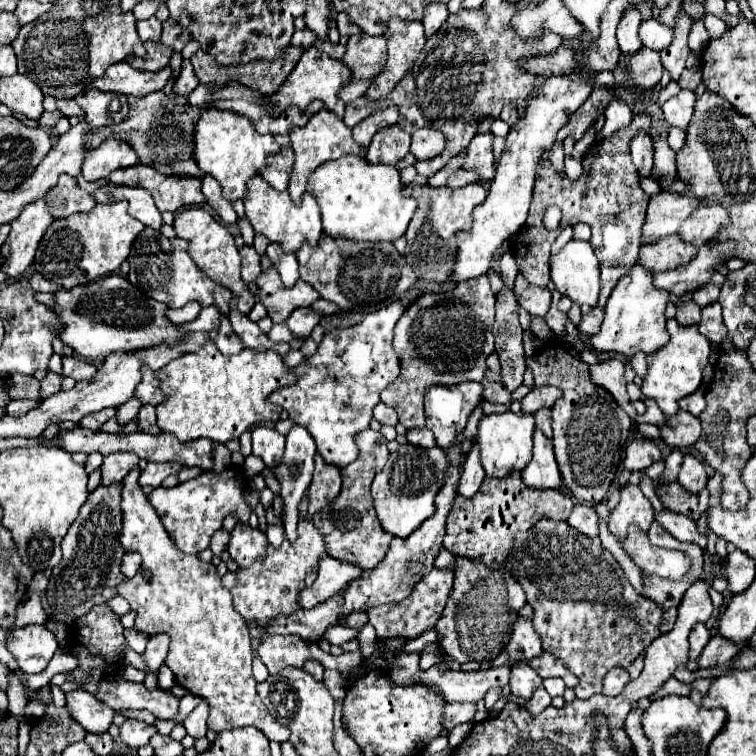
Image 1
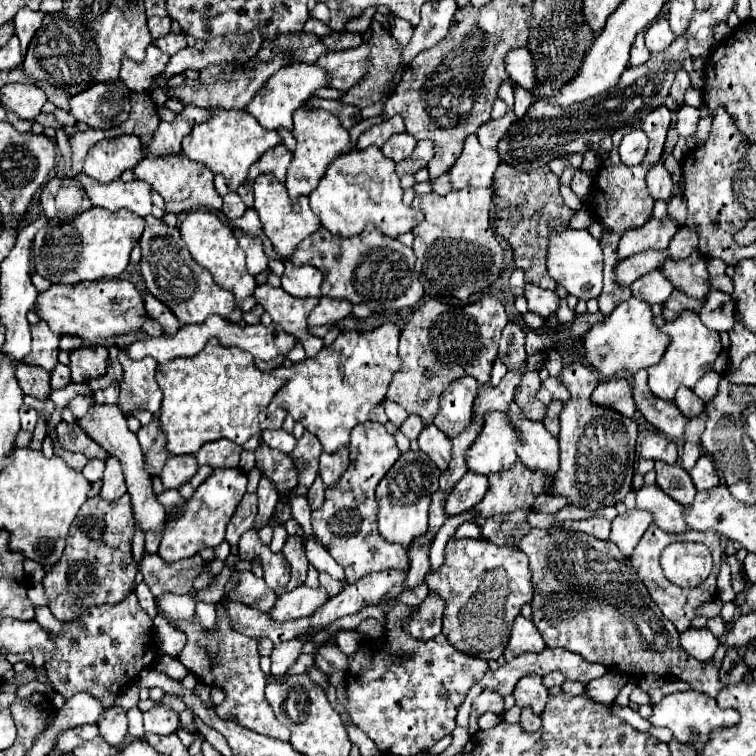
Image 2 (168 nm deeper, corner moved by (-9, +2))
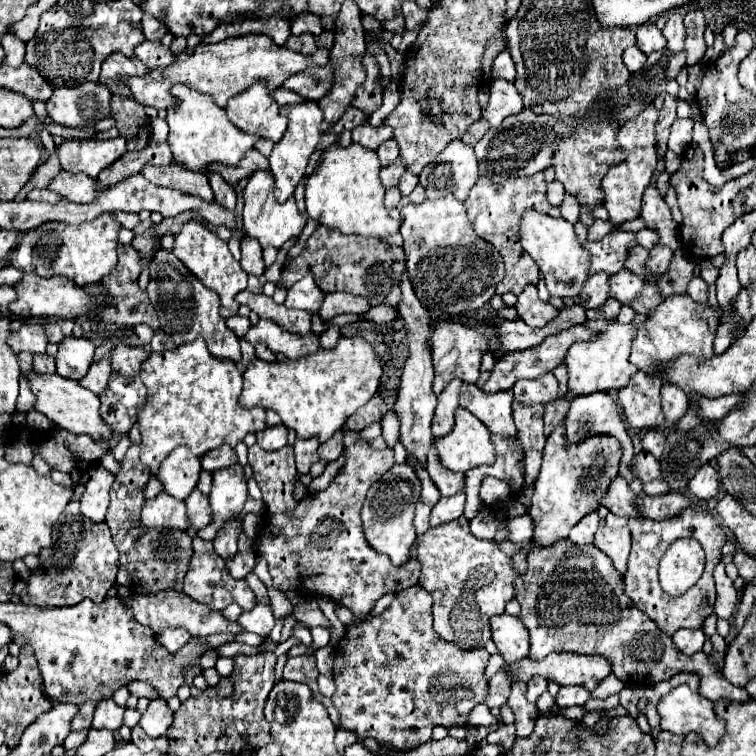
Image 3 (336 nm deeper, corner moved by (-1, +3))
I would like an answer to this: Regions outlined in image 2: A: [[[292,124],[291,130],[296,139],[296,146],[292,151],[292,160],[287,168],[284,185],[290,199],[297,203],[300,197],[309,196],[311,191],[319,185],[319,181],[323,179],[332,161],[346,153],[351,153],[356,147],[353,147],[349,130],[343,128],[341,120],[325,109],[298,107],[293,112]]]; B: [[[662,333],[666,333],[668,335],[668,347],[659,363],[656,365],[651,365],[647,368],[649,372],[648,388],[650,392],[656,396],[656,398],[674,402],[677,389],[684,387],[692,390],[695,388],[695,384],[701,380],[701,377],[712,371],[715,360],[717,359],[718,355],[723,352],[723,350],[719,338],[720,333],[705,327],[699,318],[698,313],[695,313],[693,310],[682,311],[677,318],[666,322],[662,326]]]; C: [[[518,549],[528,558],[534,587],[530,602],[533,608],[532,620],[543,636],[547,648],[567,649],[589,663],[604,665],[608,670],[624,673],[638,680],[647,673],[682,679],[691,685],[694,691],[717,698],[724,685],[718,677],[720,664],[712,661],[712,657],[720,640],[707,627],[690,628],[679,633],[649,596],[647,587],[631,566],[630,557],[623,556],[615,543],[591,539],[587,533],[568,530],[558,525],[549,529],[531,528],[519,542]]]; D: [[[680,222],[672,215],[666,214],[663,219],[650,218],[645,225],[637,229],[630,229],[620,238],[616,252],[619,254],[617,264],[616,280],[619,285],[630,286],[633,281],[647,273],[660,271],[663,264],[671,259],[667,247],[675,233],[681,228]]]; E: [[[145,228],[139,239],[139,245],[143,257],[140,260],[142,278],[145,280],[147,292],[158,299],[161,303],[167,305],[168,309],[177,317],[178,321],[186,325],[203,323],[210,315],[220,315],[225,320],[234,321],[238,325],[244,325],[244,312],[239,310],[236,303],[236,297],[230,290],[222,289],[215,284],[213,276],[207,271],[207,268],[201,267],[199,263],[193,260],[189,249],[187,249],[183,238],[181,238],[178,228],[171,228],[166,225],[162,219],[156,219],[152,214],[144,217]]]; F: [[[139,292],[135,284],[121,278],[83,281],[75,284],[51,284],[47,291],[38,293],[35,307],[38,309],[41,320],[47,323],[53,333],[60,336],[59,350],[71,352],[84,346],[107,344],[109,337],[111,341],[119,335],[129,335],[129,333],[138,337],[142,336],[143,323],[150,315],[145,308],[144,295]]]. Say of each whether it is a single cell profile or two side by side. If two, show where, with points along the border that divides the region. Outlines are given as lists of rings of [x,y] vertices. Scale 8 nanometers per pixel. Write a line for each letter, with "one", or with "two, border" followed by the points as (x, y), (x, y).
A: one
B: one
C: two, border (680, 633), (679, 645), (687, 653), (703, 662), (711, 660)
D: two, border (666, 250), (647, 248), (620, 260)
E: one
F: two, border (60, 336), (76, 335), (84, 345)

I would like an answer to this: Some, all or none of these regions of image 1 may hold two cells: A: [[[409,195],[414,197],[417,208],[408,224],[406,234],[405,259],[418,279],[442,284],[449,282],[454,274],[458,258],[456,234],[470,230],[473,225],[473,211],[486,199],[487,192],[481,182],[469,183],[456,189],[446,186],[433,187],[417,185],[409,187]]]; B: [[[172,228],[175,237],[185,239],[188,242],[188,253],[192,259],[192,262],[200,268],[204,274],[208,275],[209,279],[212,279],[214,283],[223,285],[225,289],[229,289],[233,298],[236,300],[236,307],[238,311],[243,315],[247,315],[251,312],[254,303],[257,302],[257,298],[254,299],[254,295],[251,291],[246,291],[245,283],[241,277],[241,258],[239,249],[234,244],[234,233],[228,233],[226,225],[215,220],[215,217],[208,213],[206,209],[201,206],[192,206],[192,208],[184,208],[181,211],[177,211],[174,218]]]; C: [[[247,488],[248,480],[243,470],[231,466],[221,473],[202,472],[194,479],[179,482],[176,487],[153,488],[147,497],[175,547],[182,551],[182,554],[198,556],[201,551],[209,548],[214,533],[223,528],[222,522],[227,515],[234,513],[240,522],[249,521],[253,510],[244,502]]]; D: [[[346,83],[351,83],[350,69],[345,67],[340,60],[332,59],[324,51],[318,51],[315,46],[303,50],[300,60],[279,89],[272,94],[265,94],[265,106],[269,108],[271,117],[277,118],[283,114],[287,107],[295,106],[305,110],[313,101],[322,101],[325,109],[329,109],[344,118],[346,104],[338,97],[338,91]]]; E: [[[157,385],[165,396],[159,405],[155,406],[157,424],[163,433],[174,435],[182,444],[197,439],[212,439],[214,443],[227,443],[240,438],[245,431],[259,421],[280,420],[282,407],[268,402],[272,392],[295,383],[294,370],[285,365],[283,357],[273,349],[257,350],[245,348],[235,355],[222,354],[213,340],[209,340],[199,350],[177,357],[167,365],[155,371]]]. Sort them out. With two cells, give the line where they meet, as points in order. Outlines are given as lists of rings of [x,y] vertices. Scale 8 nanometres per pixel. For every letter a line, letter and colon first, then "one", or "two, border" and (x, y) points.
A: one
B: one
C: one
D: one
E: one

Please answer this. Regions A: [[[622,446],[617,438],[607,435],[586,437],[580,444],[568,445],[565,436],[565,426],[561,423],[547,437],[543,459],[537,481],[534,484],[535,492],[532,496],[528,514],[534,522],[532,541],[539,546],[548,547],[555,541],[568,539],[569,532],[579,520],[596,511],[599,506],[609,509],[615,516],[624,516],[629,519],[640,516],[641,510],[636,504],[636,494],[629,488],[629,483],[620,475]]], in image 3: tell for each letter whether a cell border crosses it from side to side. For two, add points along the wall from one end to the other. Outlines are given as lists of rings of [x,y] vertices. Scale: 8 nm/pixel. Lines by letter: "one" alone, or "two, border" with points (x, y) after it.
A: two, border (619, 475), (608, 484), (606, 492), (598, 500), (600, 505)

